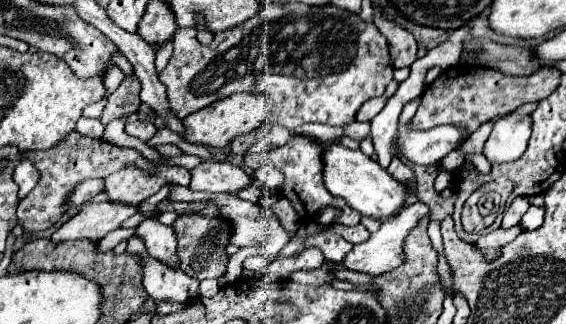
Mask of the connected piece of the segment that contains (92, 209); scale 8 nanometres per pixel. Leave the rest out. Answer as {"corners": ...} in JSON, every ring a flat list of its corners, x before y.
{"corners":[[88,201,80,211,68,219,60,229,52,233,52,241,68,239,90,239,100,241,106,233,118,229,128,217,136,215,140,205,118,203,118,201]]}

